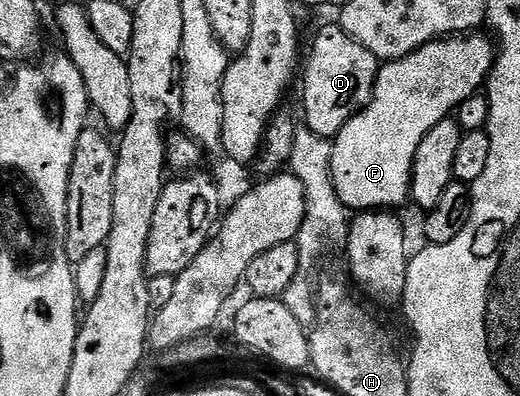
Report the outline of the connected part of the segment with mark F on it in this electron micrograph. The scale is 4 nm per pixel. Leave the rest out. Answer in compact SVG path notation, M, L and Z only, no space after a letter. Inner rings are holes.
M473 31L467 35L457 35L454 37L442 37L439 41L431 41L422 47L418 47L410 55L406 55L397 61L390 61L381 64L380 74L376 76L376 86L372 92L372 97L368 100L365 109L355 113L346 123L346 127L342 127L342 131L337 133L334 138L332 147L332 182L336 188L338 199L342 199L342 203L349 211L392 211L403 201L407 202L410 197L410 186L412 183L412 164L414 163L414 155L418 151L418 143L422 143L422 139L430 131L430 127L438 127L438 123L449 120L455 114L459 105L466 103L466 99L470 99L476 92L485 88L488 80L488 73L492 69L492 63L496 59L496 49L491 36L483 37L483 32Z

